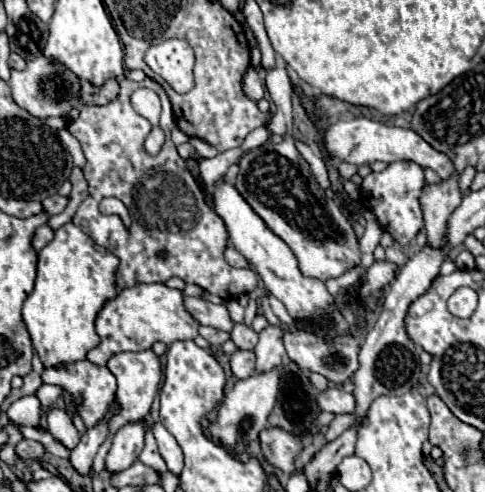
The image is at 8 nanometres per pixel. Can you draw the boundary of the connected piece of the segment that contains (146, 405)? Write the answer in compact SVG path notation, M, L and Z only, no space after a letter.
M145 349L145 351L139 351L139 353L131 353L131 351L123 351L123 353L115 353L109 357L107 361L107 369L115 375L117 379L117 393L115 393L115 403L119 407L119 413L115 413L107 427L109 427L109 435L105 439L105 443L99 447L97 455L95 455L95 461L93 461L93 471L95 473L101 473L105 469L105 455L111 447L111 441L115 437L115 433L127 425L129 421L141 421L141 419L147 419L149 415L149 409L151 409L151 403L153 403L153 397L157 395L157 389L159 389L159 383L161 383L161 363L159 363L159 357L153 353L153 349Z

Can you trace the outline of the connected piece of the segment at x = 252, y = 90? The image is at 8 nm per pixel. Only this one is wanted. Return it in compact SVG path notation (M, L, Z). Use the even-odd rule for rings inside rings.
M253 67L247 71L247 75L245 75L245 79L243 79L243 91L245 91L247 97L251 97L253 101L263 99L263 95L265 95L265 87L263 87L263 83L261 83L261 79L259 79L259 75L255 73Z

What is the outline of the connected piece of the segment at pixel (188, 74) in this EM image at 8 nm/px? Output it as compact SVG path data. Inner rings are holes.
M167 39L153 45L145 55L145 63L151 67L151 71L161 75L177 93L191 91L195 55L187 41Z

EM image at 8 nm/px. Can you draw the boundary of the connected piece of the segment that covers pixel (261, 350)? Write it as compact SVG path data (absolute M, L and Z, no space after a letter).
M267 325L259 333L259 343L255 347L255 355L257 355L257 373L283 363L283 359L285 359L283 329L279 325Z

